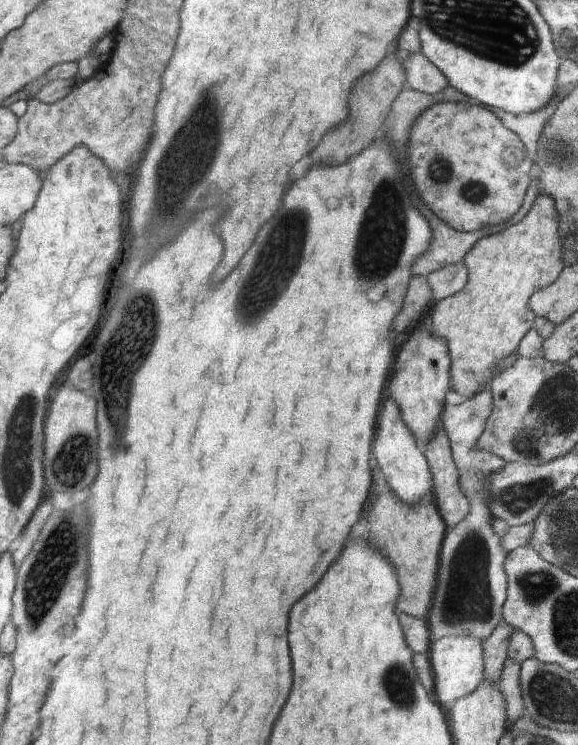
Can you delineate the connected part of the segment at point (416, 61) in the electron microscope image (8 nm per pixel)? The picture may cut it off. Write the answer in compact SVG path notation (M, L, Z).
M421 52L410 53L406 58L404 74L409 88L428 95L444 92L444 88L450 86L446 74L436 68Z

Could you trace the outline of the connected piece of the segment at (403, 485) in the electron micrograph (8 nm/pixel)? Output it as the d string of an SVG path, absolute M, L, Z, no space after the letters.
M389 396L382 400L382 410L378 416L376 444L372 450L372 457L376 458L376 462L386 479L386 484L394 496L408 506L416 506L424 496L434 496L432 472L430 472L424 449L410 434L410 430L402 421L396 402Z

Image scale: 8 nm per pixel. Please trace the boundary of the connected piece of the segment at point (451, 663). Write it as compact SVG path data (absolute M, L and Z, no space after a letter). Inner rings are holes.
M451 635L432 641L428 652L432 673L434 674L434 690L438 704L445 710L451 707L458 698L468 696L476 690L484 680L484 648L482 639L476 636Z

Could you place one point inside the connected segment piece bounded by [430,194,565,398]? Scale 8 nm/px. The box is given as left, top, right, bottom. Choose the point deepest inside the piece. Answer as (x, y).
(482, 324)

